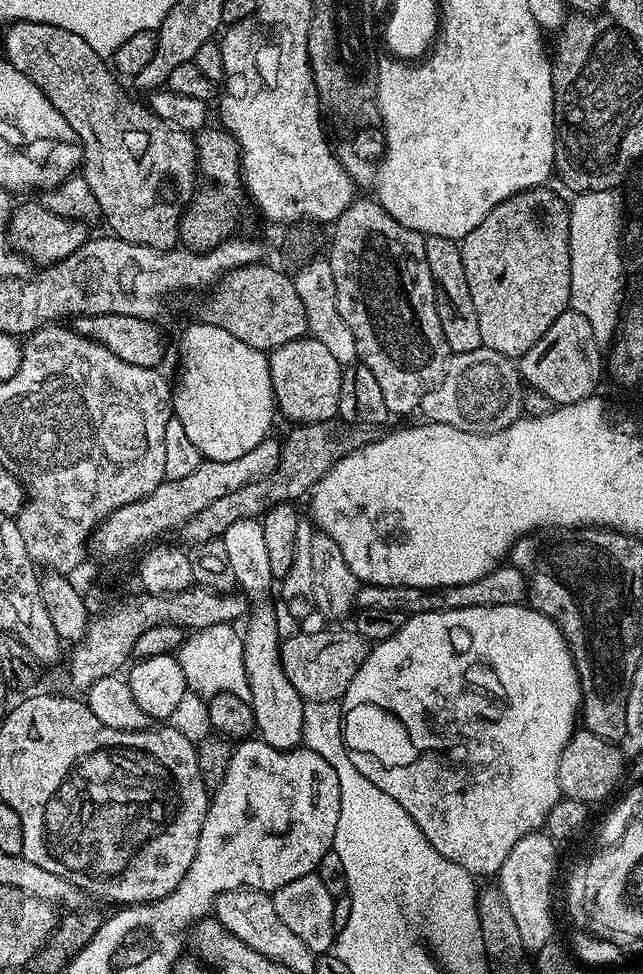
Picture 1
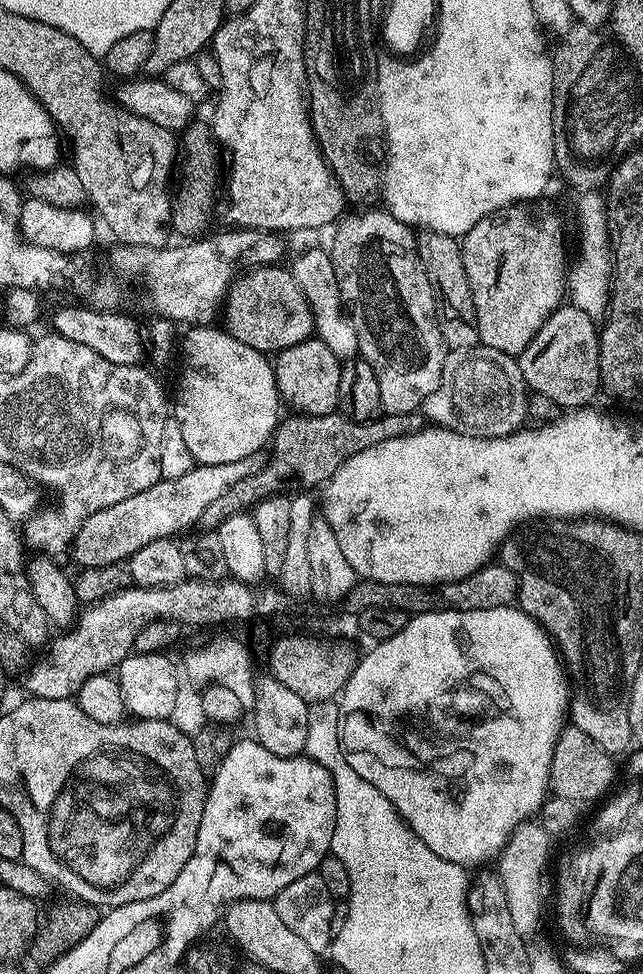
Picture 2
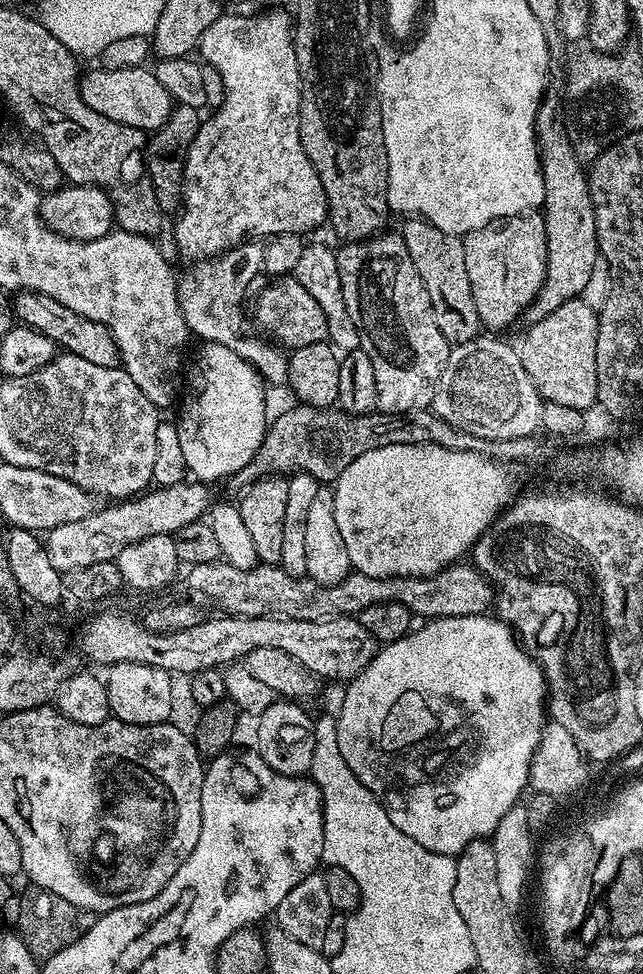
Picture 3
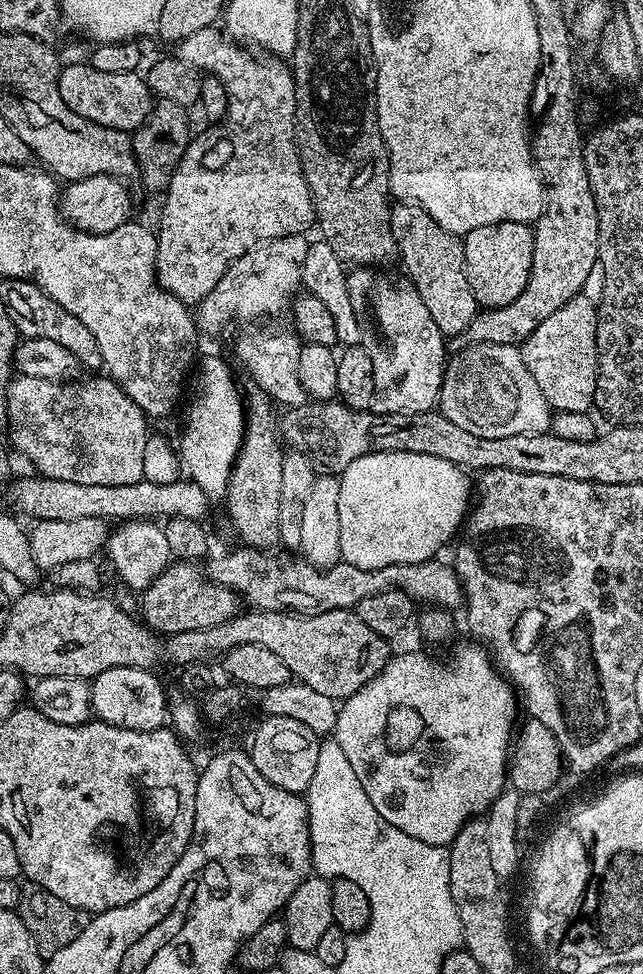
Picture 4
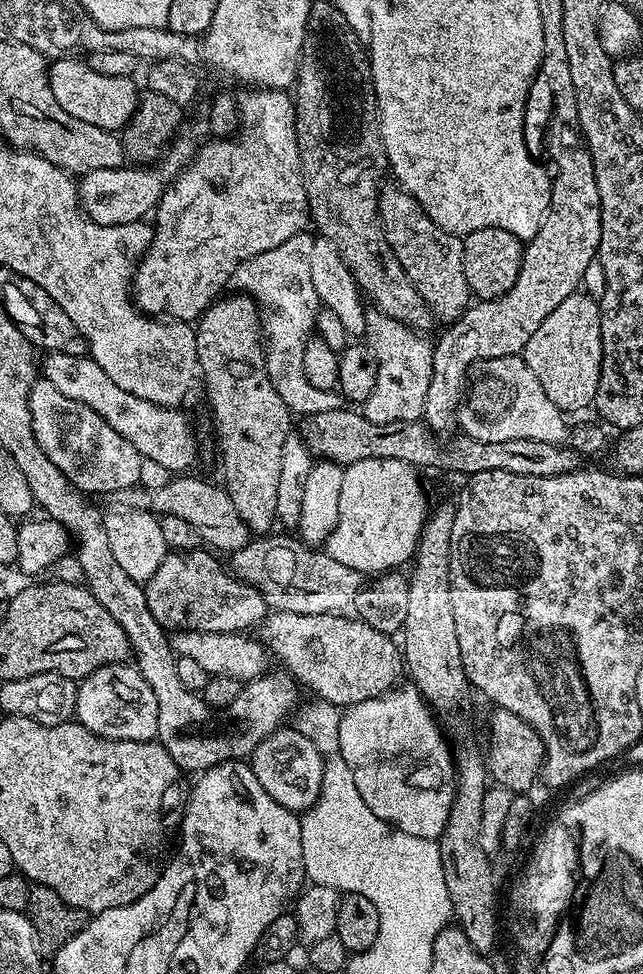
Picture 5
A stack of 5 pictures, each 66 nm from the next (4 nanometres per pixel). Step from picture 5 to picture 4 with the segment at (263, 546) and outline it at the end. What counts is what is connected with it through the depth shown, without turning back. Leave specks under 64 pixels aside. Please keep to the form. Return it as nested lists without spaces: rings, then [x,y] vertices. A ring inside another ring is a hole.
[[[236,546],[233,552],[211,560],[206,564],[208,579],[226,586],[249,609],[257,612],[294,612],[313,616],[330,610],[355,609],[362,598],[370,598],[370,594],[382,594],[386,590],[402,590],[402,594],[420,606],[456,610],[464,604],[464,588],[460,585],[455,567],[451,563],[443,564],[440,558],[421,564],[382,566],[378,570],[362,570],[341,562],[333,568],[321,570],[284,550]]]

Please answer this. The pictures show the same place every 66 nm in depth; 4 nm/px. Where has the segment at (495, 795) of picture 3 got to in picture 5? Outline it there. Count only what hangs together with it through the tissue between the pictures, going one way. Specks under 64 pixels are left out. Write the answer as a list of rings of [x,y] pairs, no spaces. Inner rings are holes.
[[[397,686],[383,696],[349,705],[343,711],[339,724],[338,754],[350,766],[366,806],[378,818],[406,834],[414,834],[414,838],[439,841],[446,826],[446,818],[450,818],[452,799],[456,793],[456,764],[453,750],[448,749],[444,741],[445,733],[441,725],[436,725],[432,718],[434,712],[421,696],[419,688]]]

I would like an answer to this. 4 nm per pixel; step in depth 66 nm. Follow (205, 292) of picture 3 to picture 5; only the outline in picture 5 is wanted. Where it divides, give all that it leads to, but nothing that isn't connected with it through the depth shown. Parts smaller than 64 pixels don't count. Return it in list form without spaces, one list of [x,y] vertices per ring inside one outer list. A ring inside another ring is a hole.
[[[308,230],[299,232],[294,234],[294,238],[286,238],[282,246],[254,254],[254,258],[239,264],[230,281],[237,293],[255,300],[260,310],[262,332],[266,337],[264,365],[268,377],[274,390],[278,390],[278,395],[282,397],[282,402],[286,402],[290,411],[300,418],[322,414],[342,404],[339,391],[318,390],[318,386],[306,382],[306,374],[302,370],[302,350],[313,335],[316,316],[322,307],[314,290],[314,281],[310,279],[310,257],[313,251],[313,233]]]

